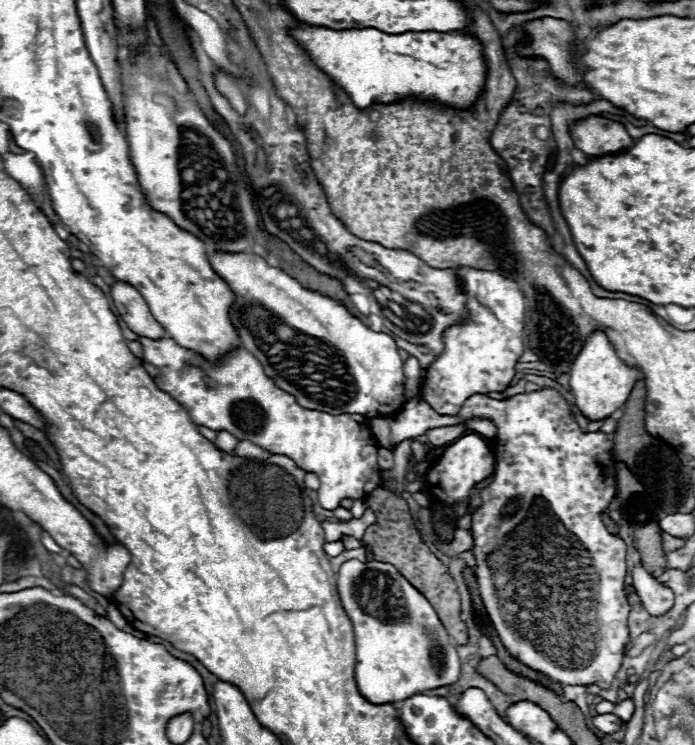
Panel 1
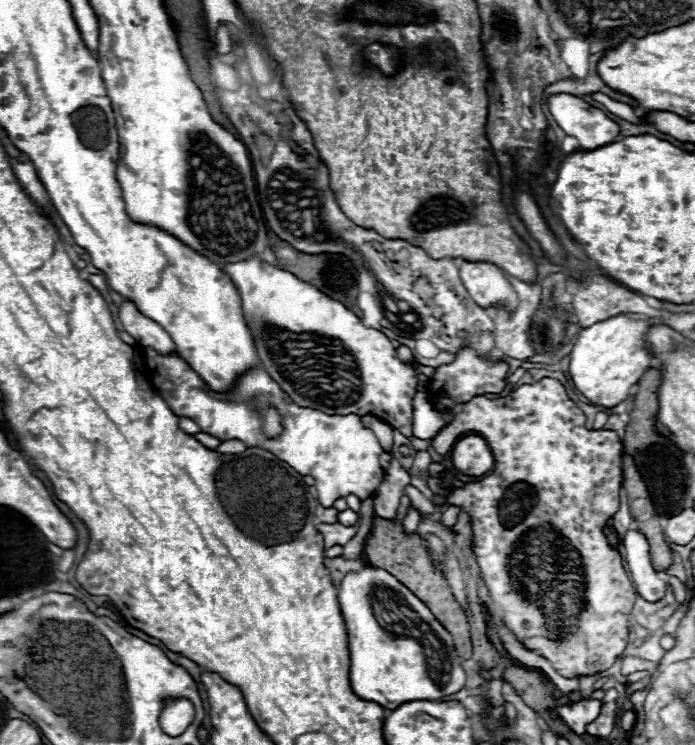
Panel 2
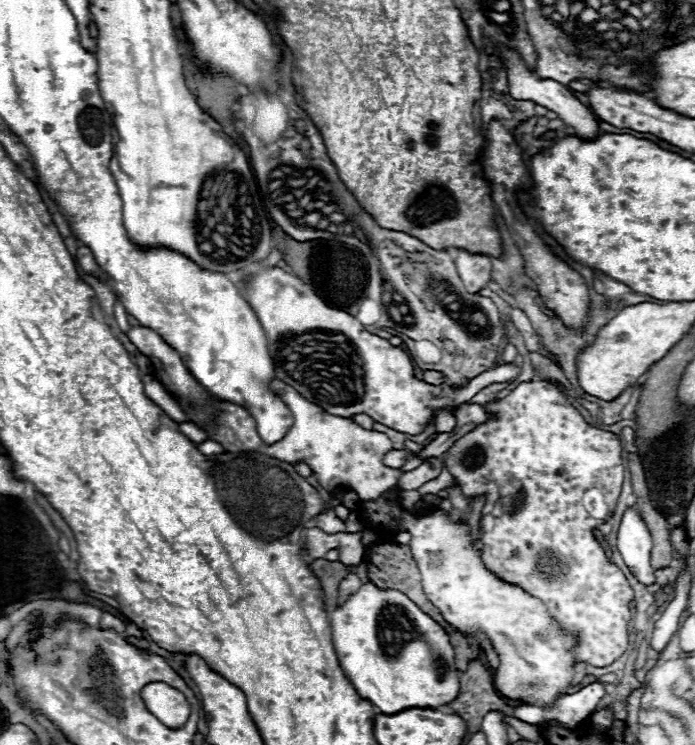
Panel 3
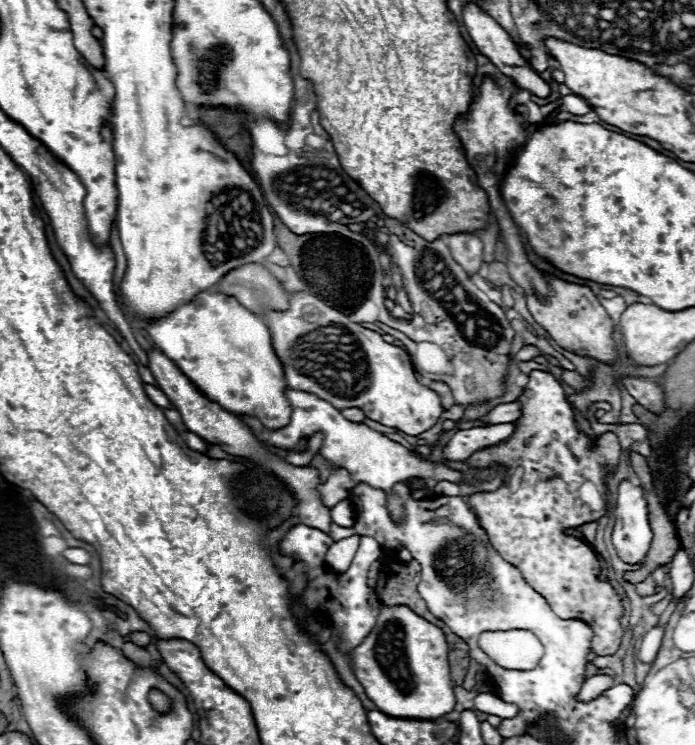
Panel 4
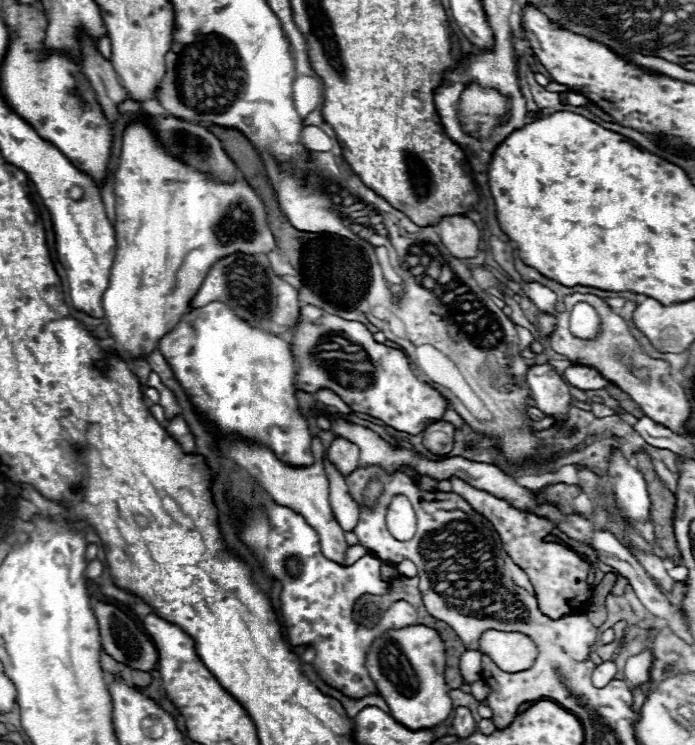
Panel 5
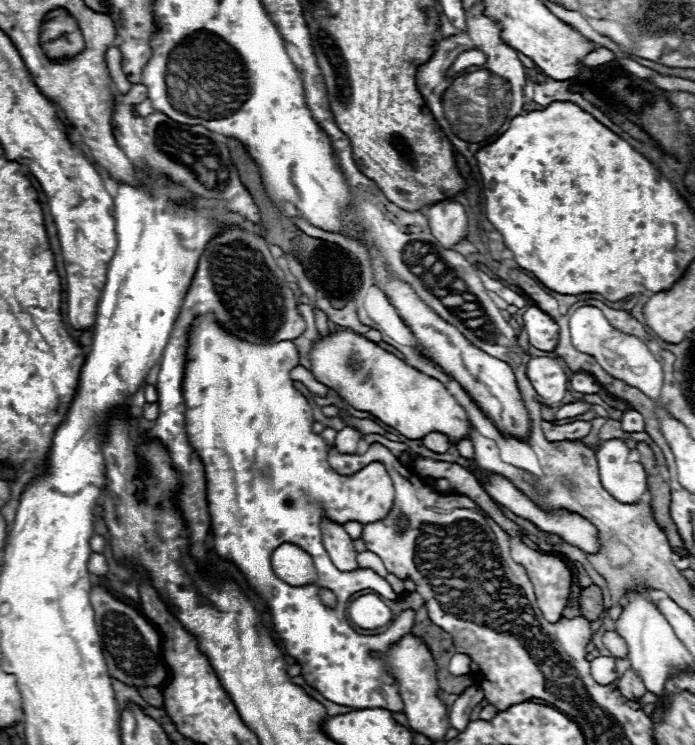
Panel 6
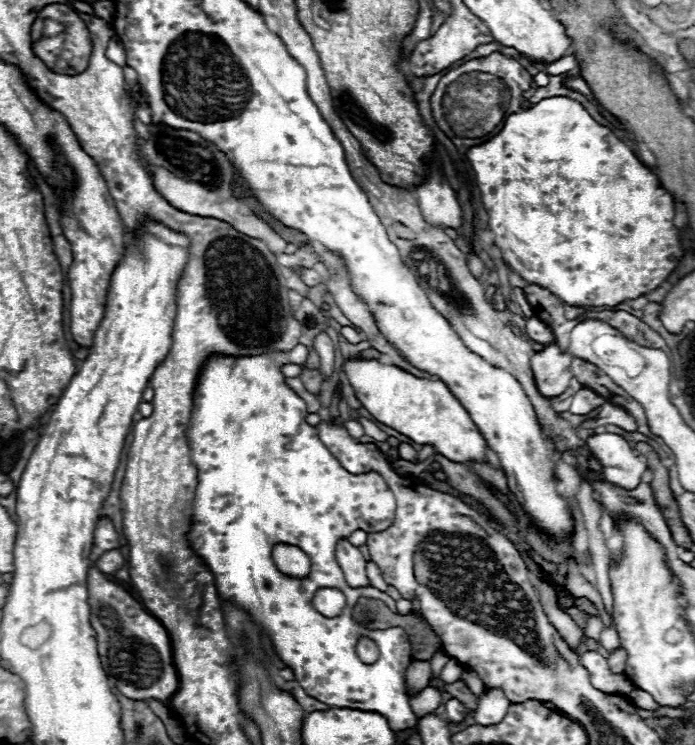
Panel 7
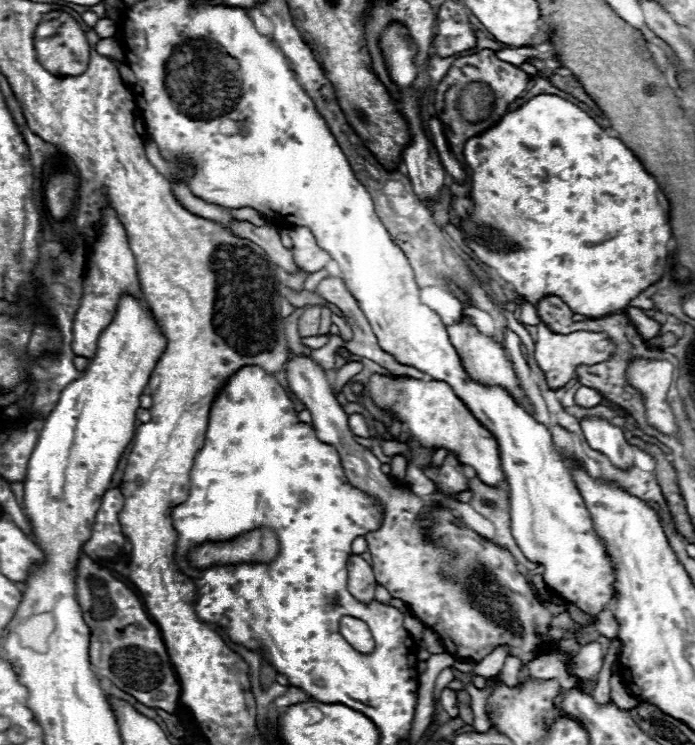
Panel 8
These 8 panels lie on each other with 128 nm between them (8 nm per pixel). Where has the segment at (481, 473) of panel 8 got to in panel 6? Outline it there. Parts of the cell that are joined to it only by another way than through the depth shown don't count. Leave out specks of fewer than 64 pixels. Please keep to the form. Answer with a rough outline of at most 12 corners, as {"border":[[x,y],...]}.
{"border":[[362,334],[312,350],[312,374],[410,440],[470,438],[442,382]]}

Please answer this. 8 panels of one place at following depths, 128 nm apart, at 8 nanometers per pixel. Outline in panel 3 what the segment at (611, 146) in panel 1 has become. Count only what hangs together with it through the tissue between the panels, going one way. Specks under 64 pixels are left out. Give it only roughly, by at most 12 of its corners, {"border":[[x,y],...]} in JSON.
{"border":[[498,46],[510,96],[558,114],[582,138],[598,120],[564,84],[538,78],[516,50]]}

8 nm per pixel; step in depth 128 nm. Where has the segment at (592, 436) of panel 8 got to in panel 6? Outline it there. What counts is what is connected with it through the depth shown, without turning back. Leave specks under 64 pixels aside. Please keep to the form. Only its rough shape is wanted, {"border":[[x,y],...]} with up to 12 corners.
{"border":[[612,438],[596,448],[602,486],[622,502],[646,490],[640,462]]}

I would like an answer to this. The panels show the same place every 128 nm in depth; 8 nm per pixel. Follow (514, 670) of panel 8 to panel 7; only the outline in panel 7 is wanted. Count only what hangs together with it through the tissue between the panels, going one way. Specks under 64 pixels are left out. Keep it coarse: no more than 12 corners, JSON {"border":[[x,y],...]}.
{"border":[[484,690],[474,718],[478,724],[496,724],[508,712],[506,694]]}

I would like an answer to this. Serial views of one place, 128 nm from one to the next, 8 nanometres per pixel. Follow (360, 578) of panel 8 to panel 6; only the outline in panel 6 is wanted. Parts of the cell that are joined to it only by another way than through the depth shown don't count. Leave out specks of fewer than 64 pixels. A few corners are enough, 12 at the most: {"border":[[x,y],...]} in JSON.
{"border":[[322,522],[322,542],[338,570],[360,568],[340,524]]}

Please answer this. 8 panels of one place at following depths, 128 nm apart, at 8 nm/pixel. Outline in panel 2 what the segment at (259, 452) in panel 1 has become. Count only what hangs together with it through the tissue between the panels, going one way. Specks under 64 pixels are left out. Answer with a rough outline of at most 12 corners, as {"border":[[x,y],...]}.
{"border":[[226,440],[216,448],[220,454],[246,450],[240,440]]}

